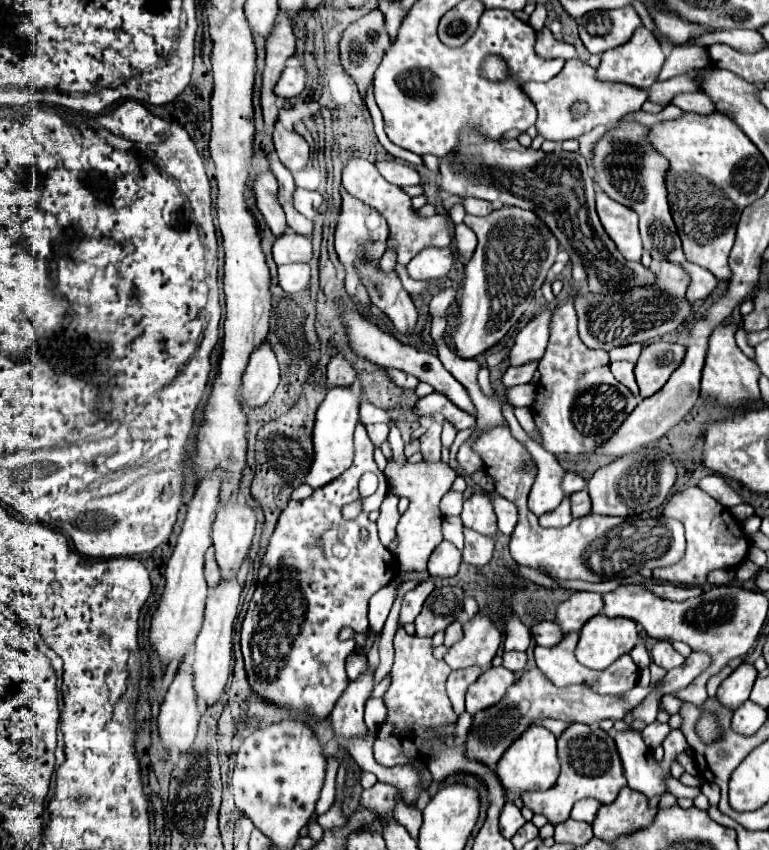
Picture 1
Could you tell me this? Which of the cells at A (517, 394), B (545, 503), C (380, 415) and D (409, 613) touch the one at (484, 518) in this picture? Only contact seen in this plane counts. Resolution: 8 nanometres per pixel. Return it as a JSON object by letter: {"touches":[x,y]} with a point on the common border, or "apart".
{"A":"apart","B":"apart","C":"apart","D":"apart"}

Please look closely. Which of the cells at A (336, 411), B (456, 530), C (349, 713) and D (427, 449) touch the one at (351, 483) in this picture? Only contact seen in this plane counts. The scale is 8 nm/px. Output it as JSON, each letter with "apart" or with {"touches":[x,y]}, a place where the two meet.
{"A":{"touches":[350,466]},"B":"apart","C":{"touches":[338,698]},"D":"apart"}

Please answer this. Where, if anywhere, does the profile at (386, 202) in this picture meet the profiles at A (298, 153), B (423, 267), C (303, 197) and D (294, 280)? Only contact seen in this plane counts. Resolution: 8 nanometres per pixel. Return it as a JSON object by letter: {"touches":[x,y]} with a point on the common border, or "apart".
{"A":"apart","B":{"touches":[424,249]},"C":"apart","D":"apart"}

